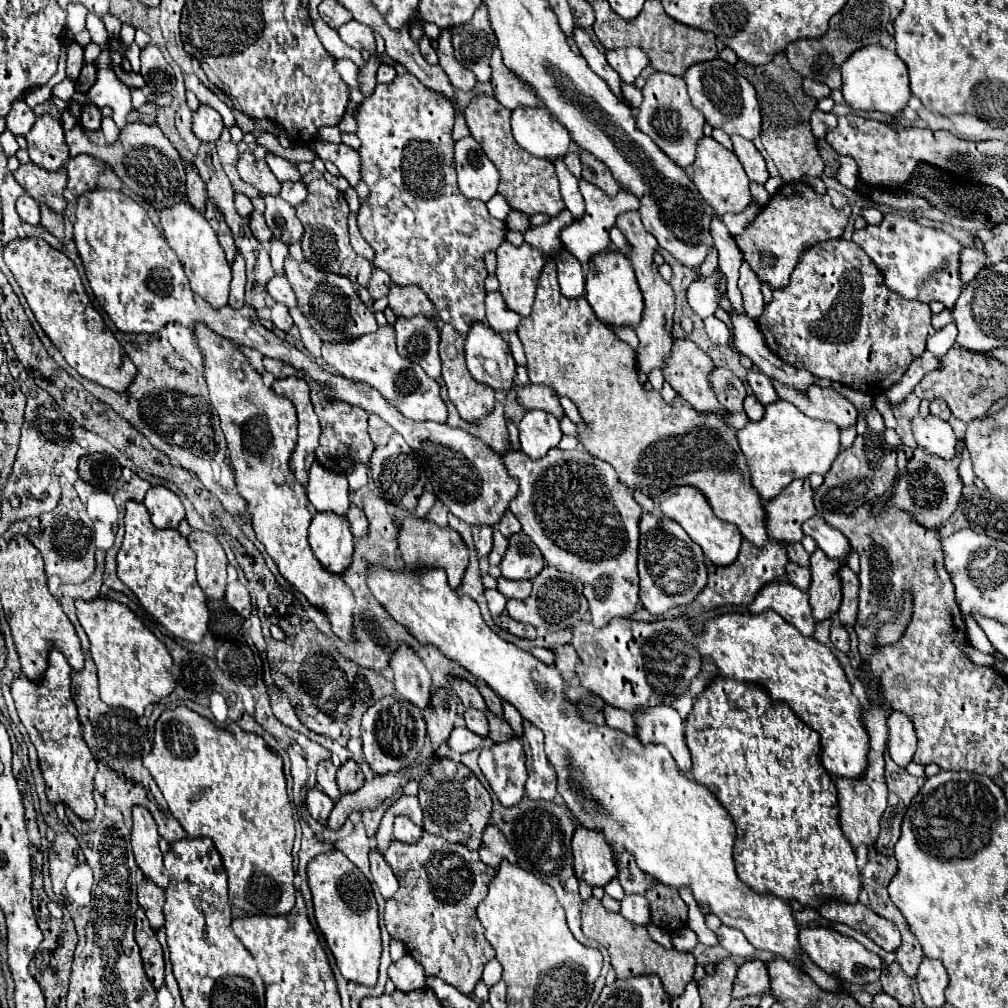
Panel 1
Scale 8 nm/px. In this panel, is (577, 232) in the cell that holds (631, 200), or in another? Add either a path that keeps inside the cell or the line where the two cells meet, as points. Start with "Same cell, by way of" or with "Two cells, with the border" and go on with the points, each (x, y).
Same cell, by way of (597, 219)

